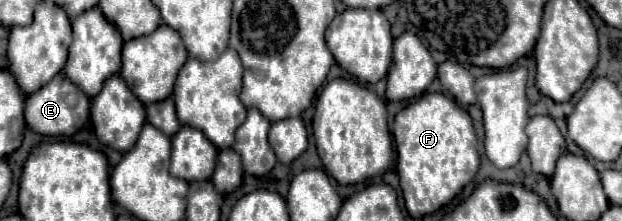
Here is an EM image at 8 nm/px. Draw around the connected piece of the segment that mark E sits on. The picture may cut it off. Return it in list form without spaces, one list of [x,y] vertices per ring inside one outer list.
[[[57,74],[41,90],[33,92],[25,100],[25,120],[27,126],[45,136],[73,136],[89,120],[89,96],[81,92],[65,74]]]

